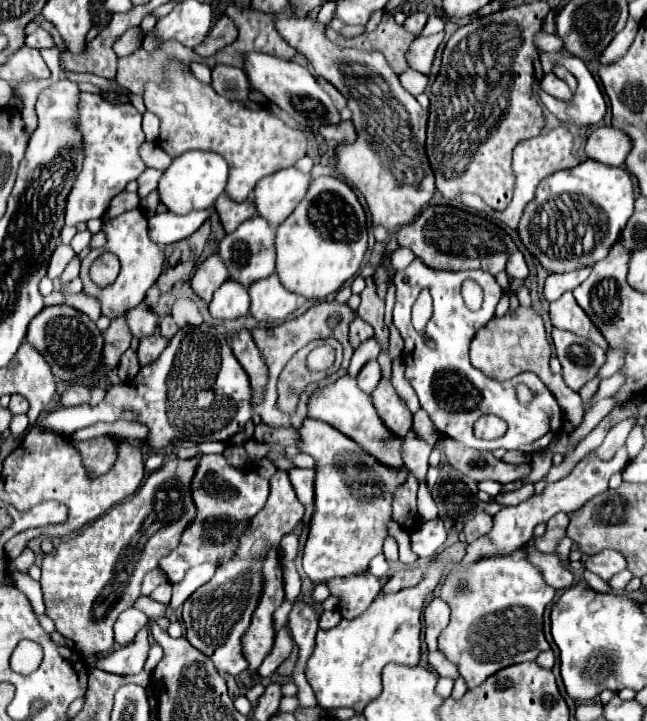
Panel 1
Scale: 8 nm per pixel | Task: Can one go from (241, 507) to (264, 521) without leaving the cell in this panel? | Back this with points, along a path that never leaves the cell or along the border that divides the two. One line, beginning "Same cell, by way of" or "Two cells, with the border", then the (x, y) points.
Two cells, with the border (218, 565), (227, 563), (232, 558), (232, 553), (235, 553), (240, 535), (243, 534), (247, 524), (265, 507), (270, 496), (270, 481)

